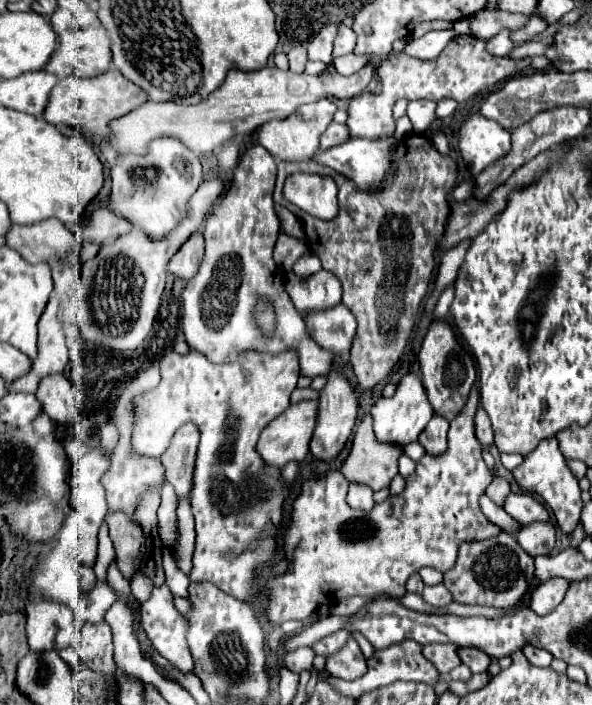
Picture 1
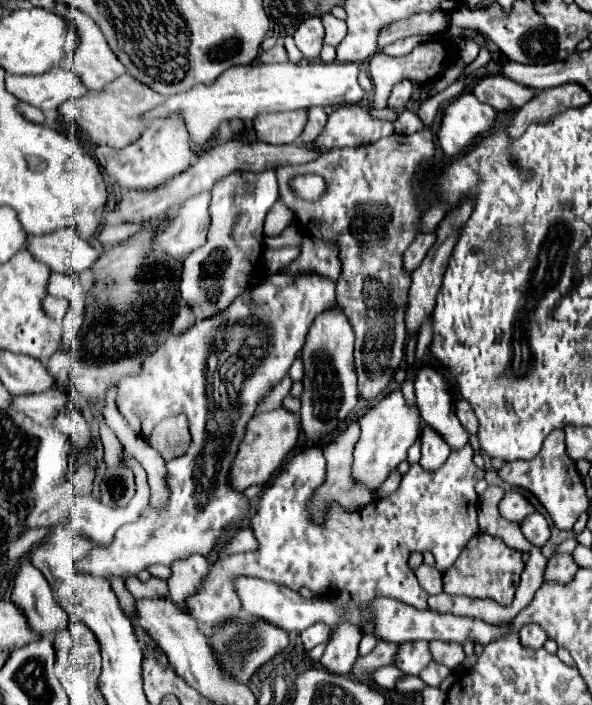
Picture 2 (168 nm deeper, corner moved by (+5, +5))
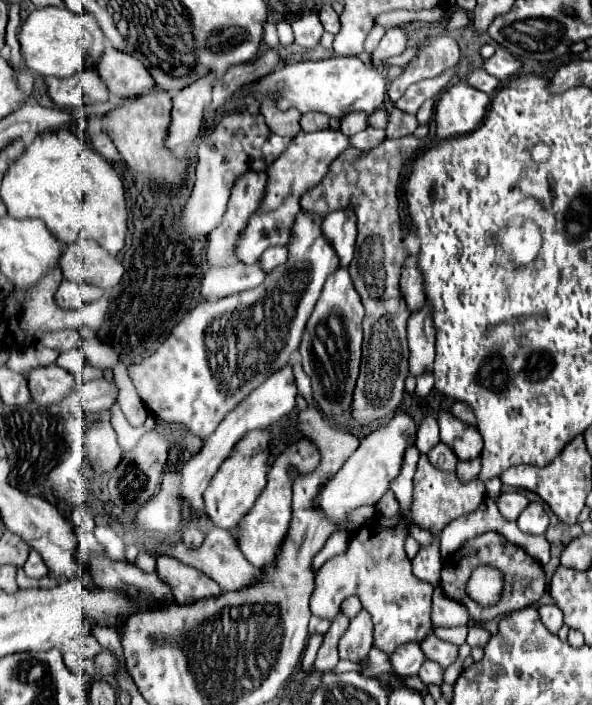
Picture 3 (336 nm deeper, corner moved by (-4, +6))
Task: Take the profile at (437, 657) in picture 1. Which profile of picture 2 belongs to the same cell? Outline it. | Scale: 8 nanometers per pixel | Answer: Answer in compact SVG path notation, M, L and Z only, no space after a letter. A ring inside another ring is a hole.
M405 642L399 644L395 654L395 666L403 674L419 676L419 672L431 662L431 654L427 654L427 642Z

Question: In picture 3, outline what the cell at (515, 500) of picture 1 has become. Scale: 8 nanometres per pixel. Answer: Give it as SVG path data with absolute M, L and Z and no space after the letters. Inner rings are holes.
M502 493L498 499L498 509L504 519L516 521L520 511L524 511L524 507L528 507L528 503L530 503L528 497L524 497L522 493Z

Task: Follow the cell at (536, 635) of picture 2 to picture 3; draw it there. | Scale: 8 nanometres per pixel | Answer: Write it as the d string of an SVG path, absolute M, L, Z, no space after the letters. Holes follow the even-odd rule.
M544 605L544 607L538 609L538 613L540 613L540 619L542 619L544 627L546 627L548 631L552 631L554 635L556 635L556 633L560 631L560 627L564 625L564 621L562 621L562 611L560 611L556 605Z

